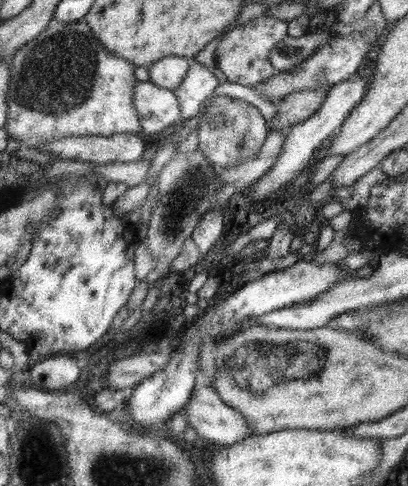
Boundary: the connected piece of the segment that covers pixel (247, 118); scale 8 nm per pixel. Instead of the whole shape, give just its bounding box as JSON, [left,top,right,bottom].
[197,95,270,167]

